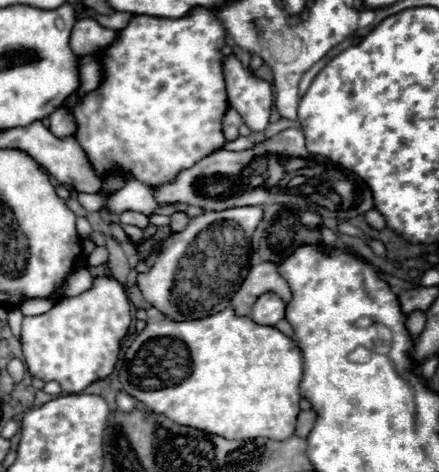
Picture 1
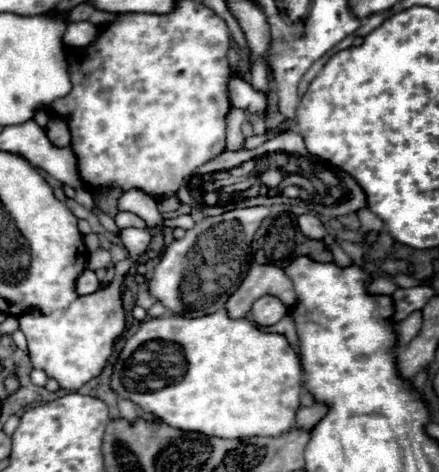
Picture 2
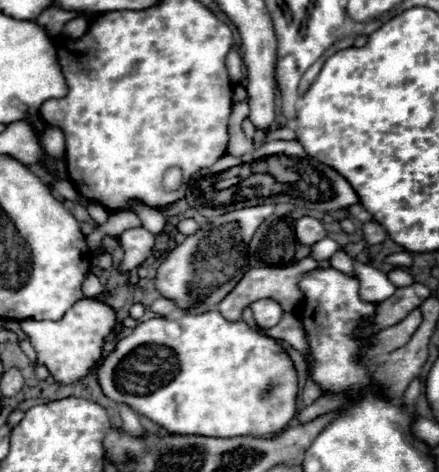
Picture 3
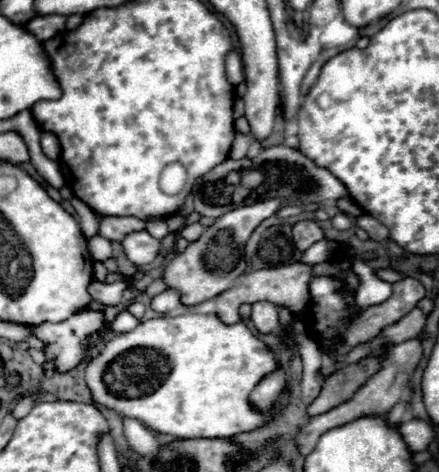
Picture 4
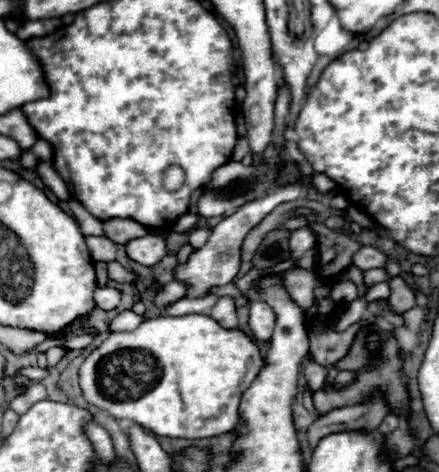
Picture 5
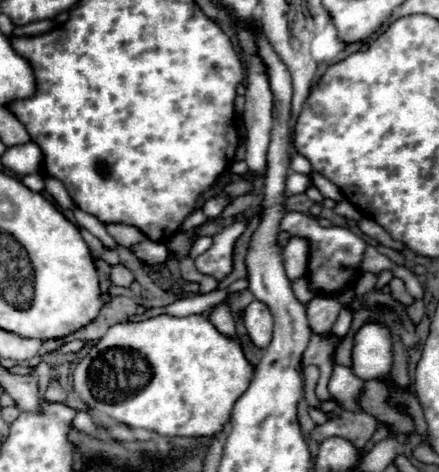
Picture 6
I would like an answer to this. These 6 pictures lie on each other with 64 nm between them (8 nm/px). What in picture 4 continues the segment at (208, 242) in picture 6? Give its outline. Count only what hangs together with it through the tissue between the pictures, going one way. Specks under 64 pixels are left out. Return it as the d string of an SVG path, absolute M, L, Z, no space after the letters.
M187 223L180 231L179 234L189 242L198 240L204 232L204 227L200 223Z

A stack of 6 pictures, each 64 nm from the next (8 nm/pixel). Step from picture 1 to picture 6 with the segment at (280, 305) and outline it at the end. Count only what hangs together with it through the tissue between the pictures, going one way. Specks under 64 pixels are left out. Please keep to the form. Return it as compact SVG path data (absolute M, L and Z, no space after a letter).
M254 300L246 308L244 322L246 322L246 330L252 338L252 342L260 348L266 348L272 340L272 326L274 326L274 320L272 320L272 314L270 314L268 306L264 302Z

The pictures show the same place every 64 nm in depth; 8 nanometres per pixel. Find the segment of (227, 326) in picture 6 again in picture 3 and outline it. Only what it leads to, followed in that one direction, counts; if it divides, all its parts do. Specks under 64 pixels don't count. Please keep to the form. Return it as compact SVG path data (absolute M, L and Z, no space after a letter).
M304 258L292 266L260 266L260 268L250 268L244 278L240 280L240 284L236 284L236 288L218 304L218 310L222 312L222 316L226 320L240 320L242 318L242 310L246 306L250 306L252 302L256 300L262 300L262 298L272 298L276 300L286 312L294 312L300 302L302 302L302 294L298 290L298 280L304 272L308 270L314 270L318 266L318 262L314 258Z

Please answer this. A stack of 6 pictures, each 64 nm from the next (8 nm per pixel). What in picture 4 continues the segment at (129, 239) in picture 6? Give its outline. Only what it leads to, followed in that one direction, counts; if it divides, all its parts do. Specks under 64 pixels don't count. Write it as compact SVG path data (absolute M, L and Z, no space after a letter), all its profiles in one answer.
M106 216L100 222L98 234L108 240L122 240L126 234L144 230L144 220L134 218L134 216Z

